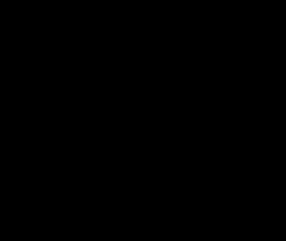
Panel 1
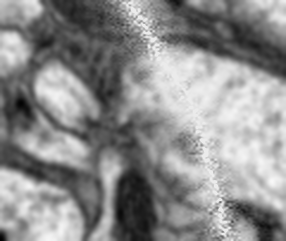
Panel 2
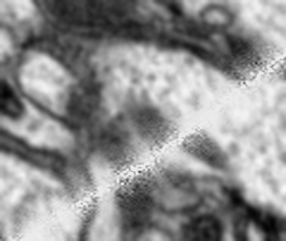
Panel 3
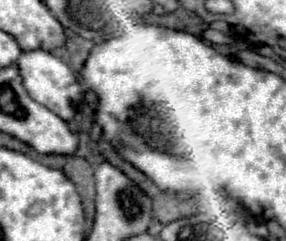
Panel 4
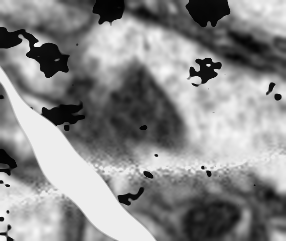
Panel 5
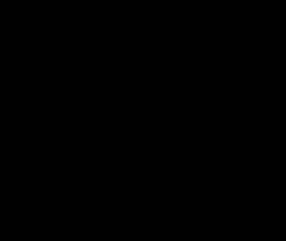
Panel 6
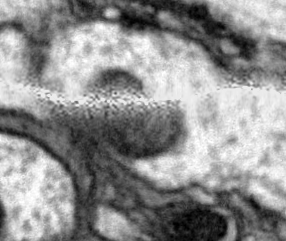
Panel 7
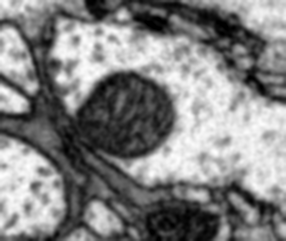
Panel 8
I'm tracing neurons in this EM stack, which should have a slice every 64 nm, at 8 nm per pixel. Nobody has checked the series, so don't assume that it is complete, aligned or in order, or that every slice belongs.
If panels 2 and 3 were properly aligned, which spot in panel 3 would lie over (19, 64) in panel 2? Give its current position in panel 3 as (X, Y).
(6, 59)

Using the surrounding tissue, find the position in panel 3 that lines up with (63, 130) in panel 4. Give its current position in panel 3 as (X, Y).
(54, 124)

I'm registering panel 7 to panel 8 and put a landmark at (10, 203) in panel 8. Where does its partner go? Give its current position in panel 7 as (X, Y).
(20, 207)

